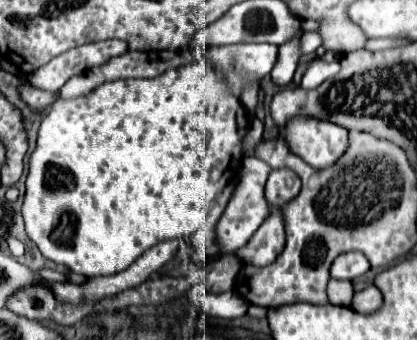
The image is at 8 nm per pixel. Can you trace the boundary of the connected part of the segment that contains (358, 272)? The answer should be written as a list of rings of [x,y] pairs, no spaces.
[[[346,252],[332,262],[330,276],[338,280],[352,280],[356,276],[362,276],[369,269],[370,263],[362,252]]]

